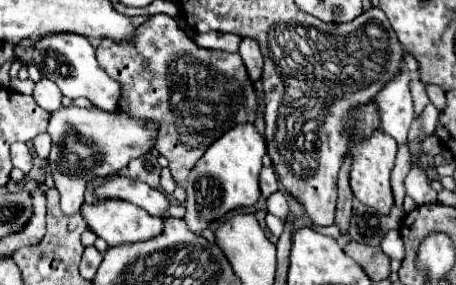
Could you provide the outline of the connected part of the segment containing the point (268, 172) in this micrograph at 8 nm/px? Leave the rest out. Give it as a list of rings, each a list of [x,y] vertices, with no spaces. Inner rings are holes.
[[[263,167],[261,171],[261,177],[259,177],[259,185],[261,185],[261,195],[267,199],[269,195],[273,195],[277,189],[279,189],[279,183],[277,183],[277,175],[271,167]]]

